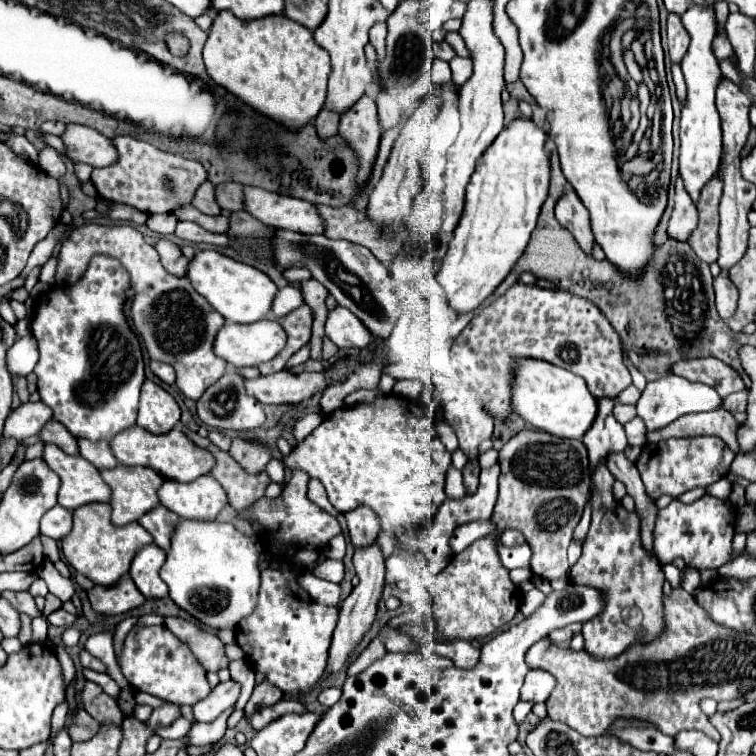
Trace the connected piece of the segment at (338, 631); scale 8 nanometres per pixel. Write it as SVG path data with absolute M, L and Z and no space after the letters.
M372 541L366 547L356 547L354 551L354 567L356 567L356 575L360 579L360 583L352 589L352 593L344 599L342 607L340 607L340 619L338 625L334 629L334 637L332 637L332 645L330 645L330 653L328 653L328 663L326 663L326 673L338 673L348 657L352 655L352 651L356 649L356 645L362 641L364 633L370 629L370 625L376 619L378 613L378 601L382 597L384 591L384 575L386 575L386 559L384 553L378 545L378 541Z

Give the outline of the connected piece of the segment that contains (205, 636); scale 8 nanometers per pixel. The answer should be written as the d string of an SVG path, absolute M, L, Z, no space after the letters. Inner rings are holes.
M166 617L166 627L190 647L194 657L200 661L200 665L210 673L216 673L230 665L230 659L224 653L224 643L218 639L218 635L202 631L198 625L188 623L178 617Z

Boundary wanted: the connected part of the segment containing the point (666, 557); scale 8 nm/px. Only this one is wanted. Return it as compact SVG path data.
M707 493L690 505L674 499L666 509L658 511L654 525L654 553L662 563L672 563L676 557L682 557L686 563L698 563L698 569L714 569L730 559L732 537L734 505L728 499Z

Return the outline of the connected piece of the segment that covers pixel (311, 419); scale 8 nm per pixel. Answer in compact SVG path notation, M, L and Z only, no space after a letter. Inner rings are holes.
M310 413L306 417L302 417L296 425L294 425L294 435L298 441L302 441L306 435L310 435L310 431L314 427L318 427L318 423L322 423L322 415L320 413Z

